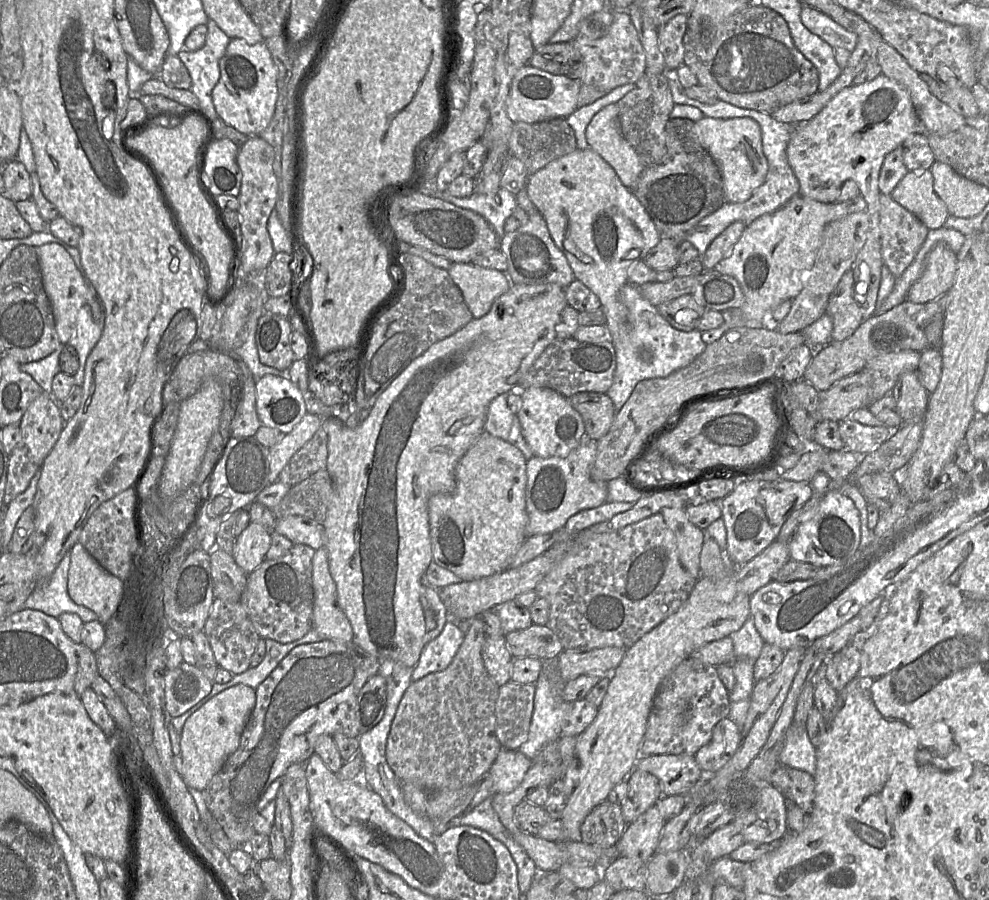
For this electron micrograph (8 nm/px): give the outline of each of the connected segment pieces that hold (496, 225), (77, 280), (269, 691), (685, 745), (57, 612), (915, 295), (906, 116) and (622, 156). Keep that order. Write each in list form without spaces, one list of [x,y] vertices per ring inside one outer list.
[[[434,180],[427,184],[423,193],[435,195],[455,206],[472,210],[481,215],[493,228],[499,240],[506,233],[504,228],[506,219],[518,206],[516,195],[501,187],[495,194],[478,194],[474,191],[470,196],[460,198],[450,195],[447,190],[439,192],[435,188]]]
[[[46,243],[36,247],[36,252],[43,287],[52,307],[59,341],[62,343],[61,352],[65,345],[71,346],[80,354],[80,360],[86,361],[102,333],[105,320],[103,304],[101,300],[100,302],[96,300],[63,246],[57,243]]]
[[[322,640],[295,647],[255,689],[256,703],[241,735],[238,749],[228,757],[207,787],[197,793],[235,846],[248,848],[248,841],[256,833],[253,819],[260,813],[259,802],[273,782],[282,780],[292,764],[307,763],[315,754],[319,736],[342,733],[359,740],[358,694],[365,683],[379,673],[380,665],[377,658],[354,642]]]
[[[689,657],[678,664],[660,684],[648,718],[640,754],[695,756],[711,740],[715,725],[728,717],[730,710],[730,694],[719,679],[716,667]]]
[[[69,552],[62,558],[46,584],[37,585],[24,604],[24,608],[38,610],[48,616],[58,618],[63,613],[75,613],[81,620],[98,620],[95,612],[76,604],[69,596],[67,583],[70,567]]]
[[[938,243],[929,252],[921,277],[911,286],[907,300],[925,304],[948,293],[957,270],[957,254],[945,243]]]
[[[880,74],[870,82],[851,85],[841,90],[812,120],[797,123],[788,143],[788,162],[799,181],[799,194],[822,203],[834,203],[841,193],[844,182],[853,180],[857,183],[860,194],[867,203],[866,211],[870,217],[870,227],[865,244],[857,254],[852,266],[855,282],[854,298],[862,309],[863,321],[875,315],[880,274],[883,266],[879,228],[879,199],[881,193],[878,181],[880,170],[885,156],[900,147],[908,137],[919,131],[921,131],[921,123],[907,90],[896,81]]]
[[[616,104],[594,115],[586,128],[586,139],[589,148],[615,170],[623,185],[633,189],[646,166],[621,132]]]

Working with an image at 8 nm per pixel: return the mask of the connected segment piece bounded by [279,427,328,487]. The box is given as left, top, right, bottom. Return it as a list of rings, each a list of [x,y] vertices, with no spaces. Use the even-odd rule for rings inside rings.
[[[320,427],[289,460],[280,473],[279,481],[293,487],[319,470],[326,469],[328,434]]]

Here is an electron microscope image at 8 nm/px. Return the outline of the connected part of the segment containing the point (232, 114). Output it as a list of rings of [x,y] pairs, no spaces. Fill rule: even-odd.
[[[232,38],[219,61],[220,79],[212,91],[218,117],[247,136],[258,136],[270,123],[278,98],[277,68],[265,41],[249,44]]]

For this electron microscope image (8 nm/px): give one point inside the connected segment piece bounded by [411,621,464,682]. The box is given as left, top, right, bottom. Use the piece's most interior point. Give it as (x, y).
(438, 654)

